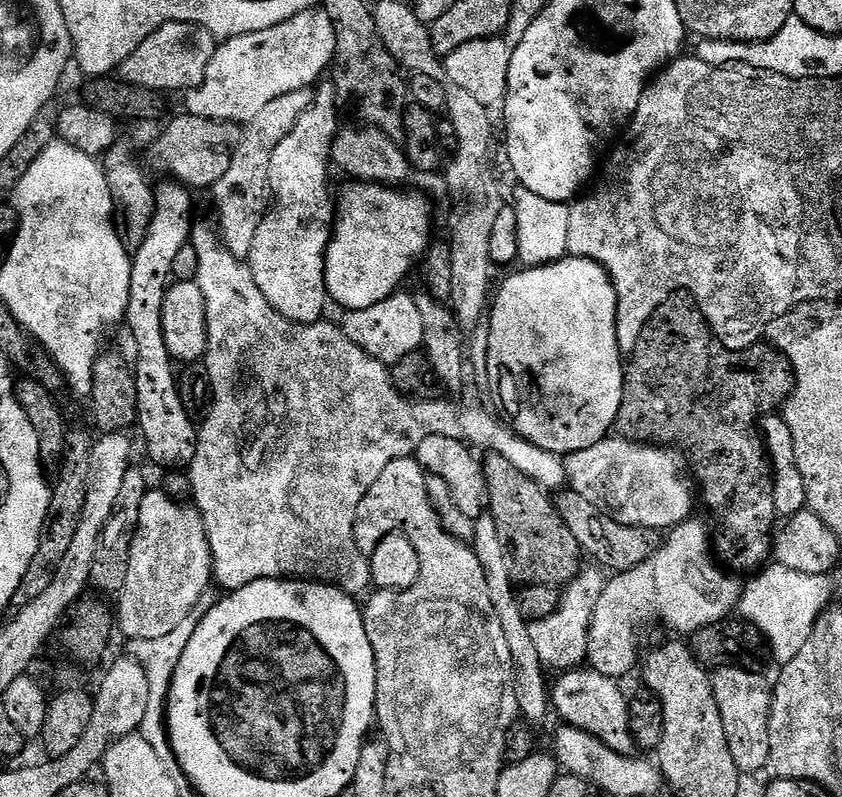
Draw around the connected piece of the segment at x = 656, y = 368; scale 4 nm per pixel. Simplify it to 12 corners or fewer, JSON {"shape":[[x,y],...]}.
{"shape":[[697,297],[657,303],[615,427],[683,446],[733,569],[774,552],[758,425],[780,390],[734,378]]}

